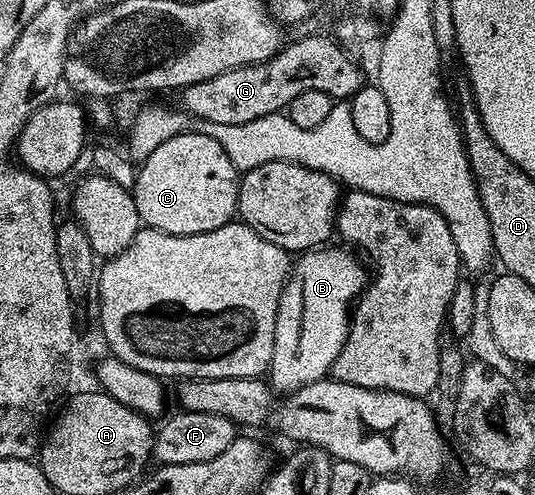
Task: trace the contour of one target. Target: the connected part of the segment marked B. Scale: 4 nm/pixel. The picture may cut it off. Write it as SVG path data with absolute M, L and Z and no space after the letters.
M323 245L299 254L290 268L290 278L284 285L276 313L276 341L268 372L269 386L275 392L289 393L327 378L330 375L330 366L336 361L336 357L340 357L340 349L344 349L344 341L350 332L352 304L366 289L368 271L358 264L356 256L349 255L354 253L345 246L334 246Z

